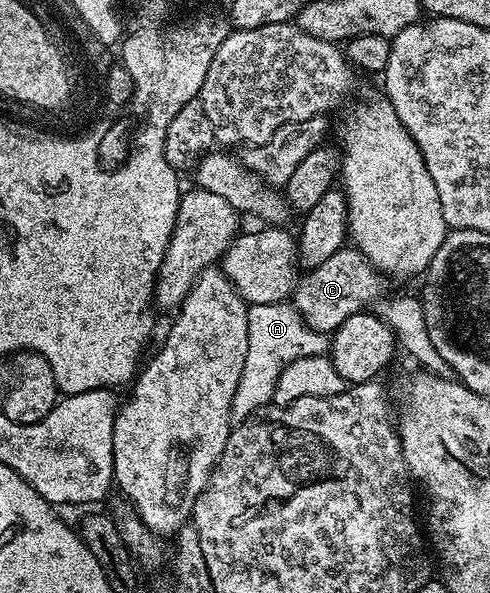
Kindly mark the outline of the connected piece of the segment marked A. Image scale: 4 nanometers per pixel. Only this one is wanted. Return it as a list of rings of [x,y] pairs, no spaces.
[[[292,303],[249,305],[246,364],[242,366],[242,379],[238,379],[238,391],[234,391],[233,422],[246,420],[250,414],[265,408],[271,402],[275,384],[290,363],[294,363],[299,357],[327,354],[329,349],[329,338],[308,327]]]

